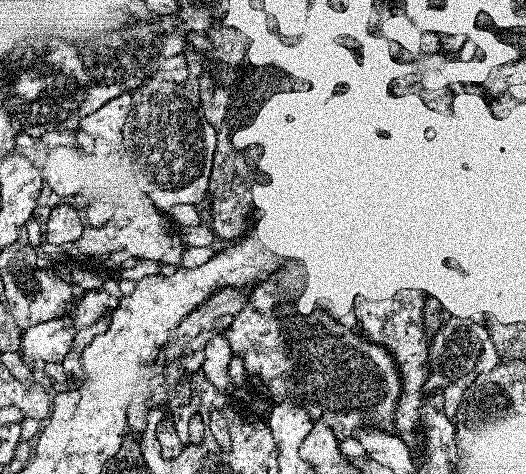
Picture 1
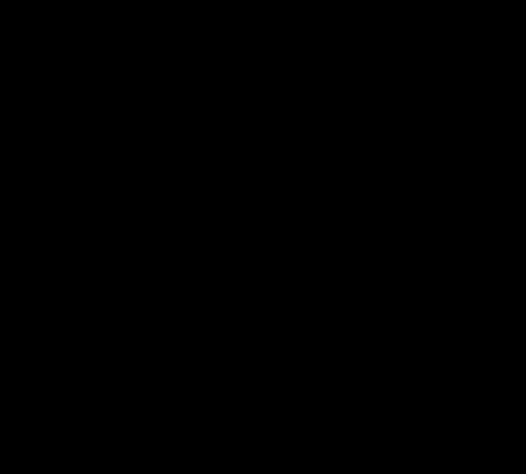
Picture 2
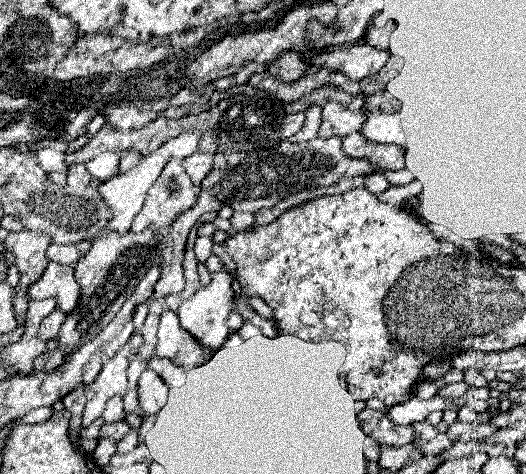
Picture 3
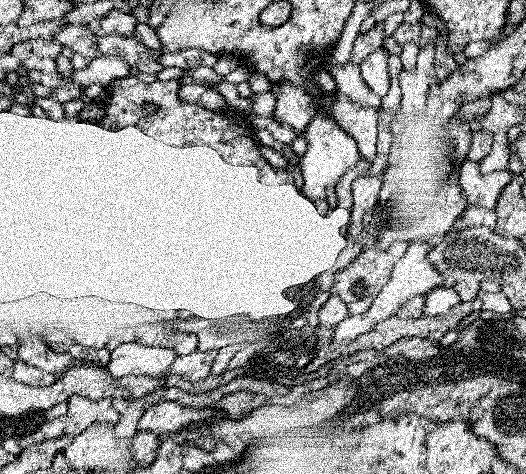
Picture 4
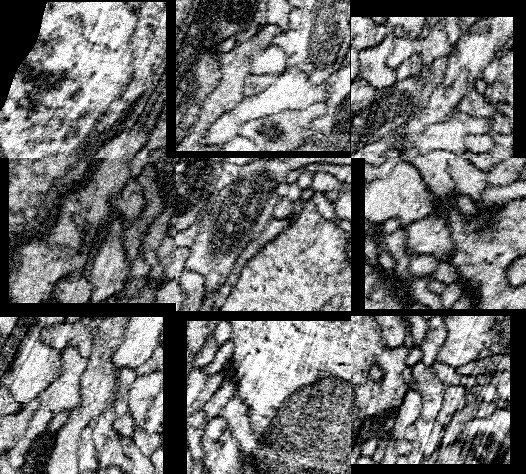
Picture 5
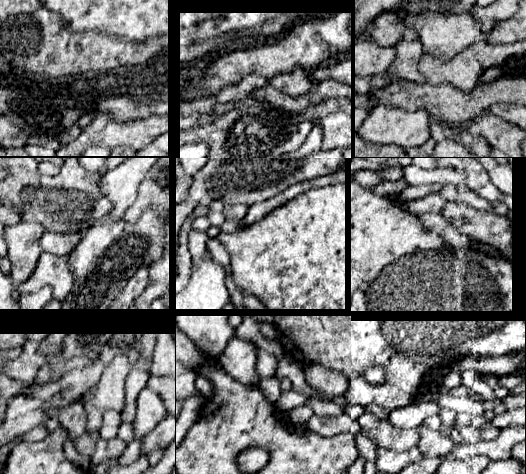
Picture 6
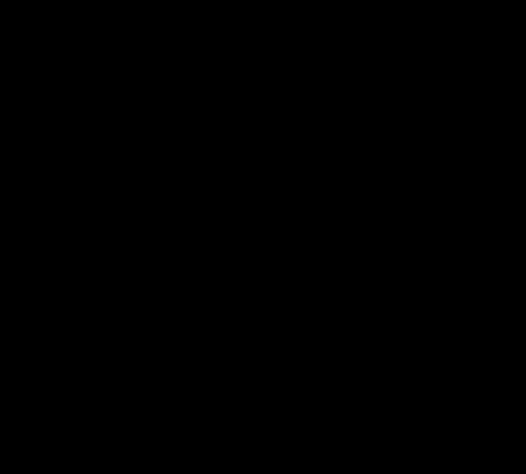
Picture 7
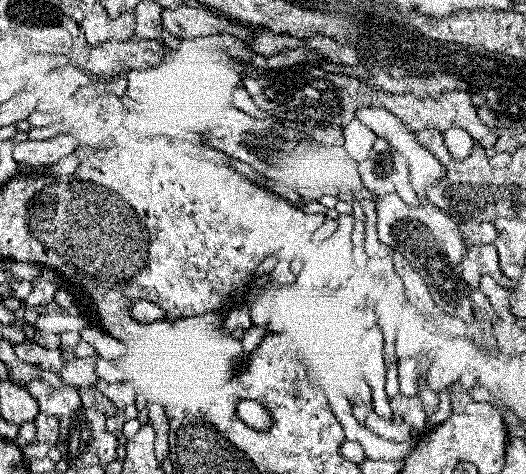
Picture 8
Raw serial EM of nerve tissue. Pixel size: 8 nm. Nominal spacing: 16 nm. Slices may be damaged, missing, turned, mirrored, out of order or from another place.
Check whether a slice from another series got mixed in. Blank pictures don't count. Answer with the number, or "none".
1

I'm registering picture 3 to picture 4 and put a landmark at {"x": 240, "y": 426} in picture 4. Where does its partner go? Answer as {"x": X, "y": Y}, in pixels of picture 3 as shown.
{"x": 287, "y": 42}

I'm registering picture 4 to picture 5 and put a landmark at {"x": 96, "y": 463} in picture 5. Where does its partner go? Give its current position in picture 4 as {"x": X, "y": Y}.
{"x": 21, "y": 363}

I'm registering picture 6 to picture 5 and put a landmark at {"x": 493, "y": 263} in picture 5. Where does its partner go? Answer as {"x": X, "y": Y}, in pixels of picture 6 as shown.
{"x": 251, "y": 430}

